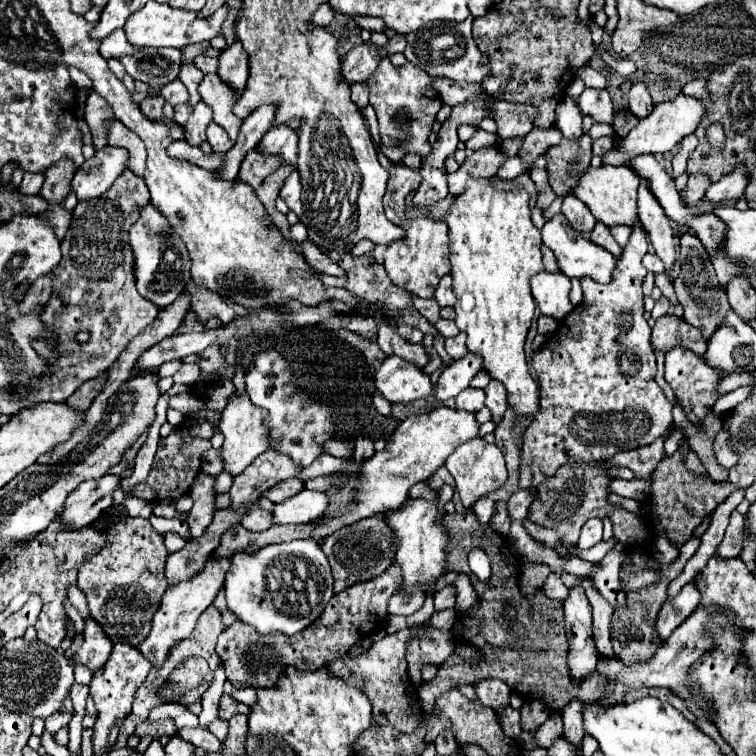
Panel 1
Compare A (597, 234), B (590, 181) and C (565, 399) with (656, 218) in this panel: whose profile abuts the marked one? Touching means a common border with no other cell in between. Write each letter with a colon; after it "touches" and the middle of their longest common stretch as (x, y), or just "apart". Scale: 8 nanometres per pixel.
A: apart
B: touches (637, 200)
C: touches (646, 232)

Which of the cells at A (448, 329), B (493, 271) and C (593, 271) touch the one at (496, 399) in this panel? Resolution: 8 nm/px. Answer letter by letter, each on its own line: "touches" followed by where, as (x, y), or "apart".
A: apart
B: touches (503, 386)
C: apart

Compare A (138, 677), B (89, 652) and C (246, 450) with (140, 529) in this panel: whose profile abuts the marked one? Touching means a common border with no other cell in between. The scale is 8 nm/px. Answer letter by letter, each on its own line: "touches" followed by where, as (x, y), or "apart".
A: touches (126, 643)
B: touches (103, 629)
C: apart

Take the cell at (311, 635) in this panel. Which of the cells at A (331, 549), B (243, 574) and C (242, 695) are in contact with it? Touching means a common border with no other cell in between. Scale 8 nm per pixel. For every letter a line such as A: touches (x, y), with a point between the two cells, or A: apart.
A: touches (362, 580)
B: touches (283, 632)
C: touches (246, 687)

